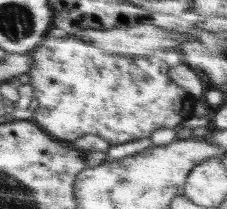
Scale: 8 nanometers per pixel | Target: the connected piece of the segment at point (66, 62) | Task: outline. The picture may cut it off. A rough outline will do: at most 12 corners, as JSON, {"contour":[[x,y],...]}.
{"contour":[[46,35],[34,122],[111,146],[194,116],[160,54]]}

